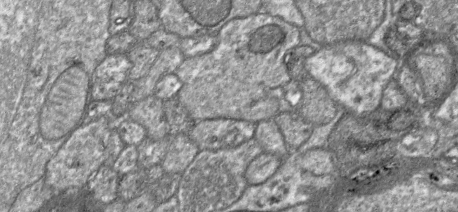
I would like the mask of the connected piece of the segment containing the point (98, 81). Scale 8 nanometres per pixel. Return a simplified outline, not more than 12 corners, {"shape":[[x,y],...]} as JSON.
{"shape":[[107,54],[92,100],[112,100],[128,80],[127,54]]}

